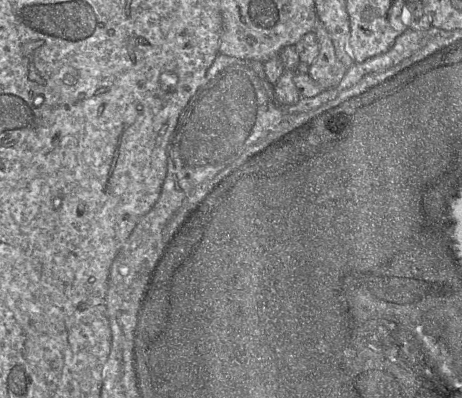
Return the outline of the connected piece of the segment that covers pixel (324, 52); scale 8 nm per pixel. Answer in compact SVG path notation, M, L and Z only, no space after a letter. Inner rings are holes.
M318 19L314 32L320 49L316 60L309 65L308 74L324 90L329 90L339 84L348 68L336 56L330 35Z

